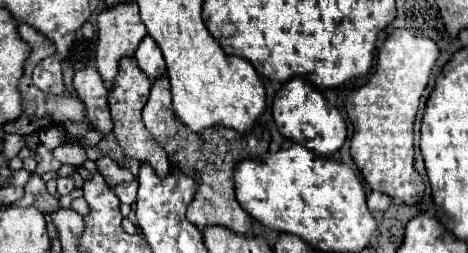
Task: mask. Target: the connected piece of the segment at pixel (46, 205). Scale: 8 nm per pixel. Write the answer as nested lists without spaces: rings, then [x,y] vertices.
[[[38,173],[30,175],[28,183],[24,185],[24,197],[18,201],[18,205],[34,205],[44,213],[52,213],[56,207],[60,207],[58,199],[46,191],[46,183]]]

